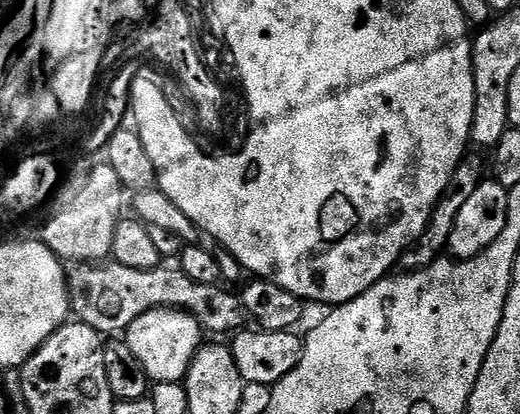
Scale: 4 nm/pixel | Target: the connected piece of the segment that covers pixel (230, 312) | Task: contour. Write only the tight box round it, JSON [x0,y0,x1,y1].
[67,263,247,335]

